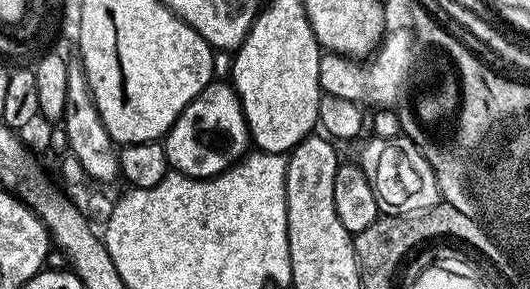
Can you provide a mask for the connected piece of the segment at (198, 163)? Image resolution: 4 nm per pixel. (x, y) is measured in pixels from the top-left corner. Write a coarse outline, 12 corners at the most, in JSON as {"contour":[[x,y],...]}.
{"contour":[[214,80],[163,144],[170,166],[214,177],[251,140],[232,84]]}

